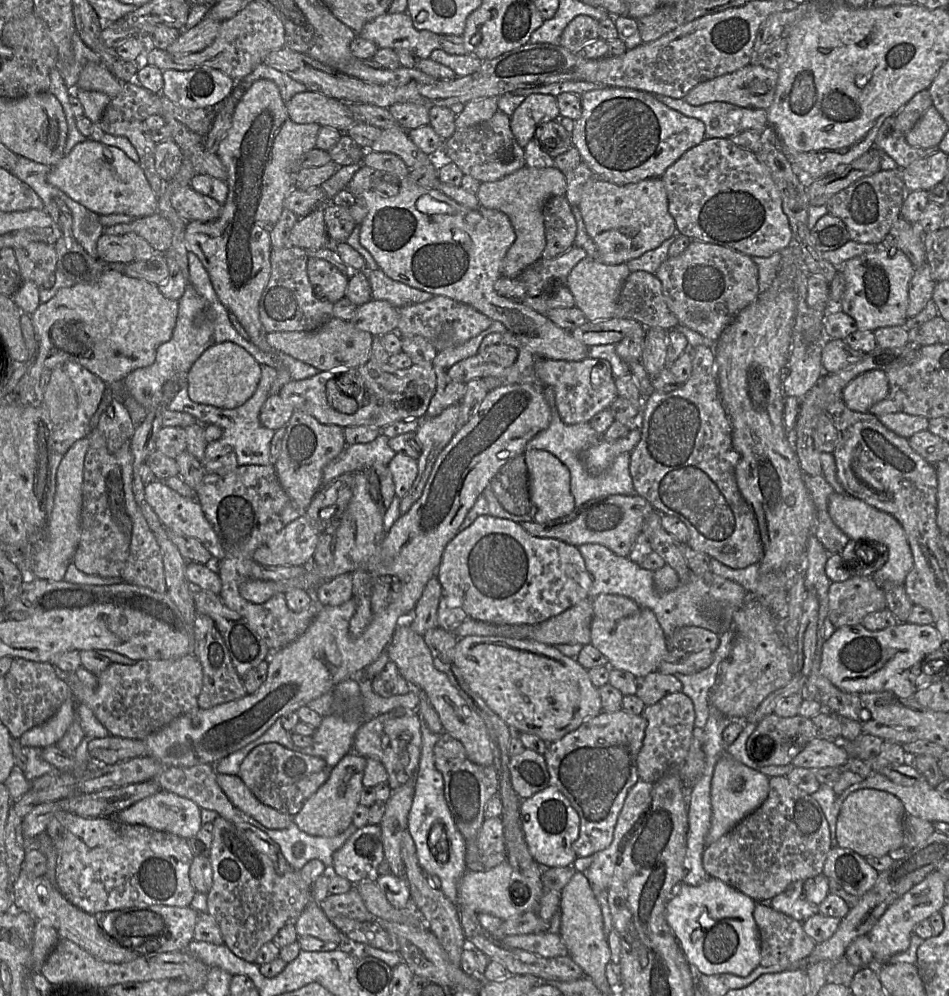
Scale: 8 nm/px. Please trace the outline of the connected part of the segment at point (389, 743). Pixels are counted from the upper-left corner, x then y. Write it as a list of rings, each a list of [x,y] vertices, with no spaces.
[[[401,707],[363,721],[355,734],[352,751],[381,762],[388,774],[387,783],[394,790],[417,774],[421,743],[421,715],[418,710]]]

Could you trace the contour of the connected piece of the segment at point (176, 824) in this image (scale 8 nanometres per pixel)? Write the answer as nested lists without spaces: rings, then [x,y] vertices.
[[[163,789],[121,810],[114,818],[185,839],[195,836],[202,826],[201,808],[195,802]]]

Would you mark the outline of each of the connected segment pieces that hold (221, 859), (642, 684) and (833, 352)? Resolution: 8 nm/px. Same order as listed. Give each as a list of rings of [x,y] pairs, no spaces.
[[[218,816],[213,826],[209,855],[213,883],[207,893],[207,912],[218,924],[224,944],[237,957],[255,963],[262,945],[271,941],[281,928],[296,924],[312,901],[311,884],[293,868],[283,875],[277,874],[270,859],[229,820]]]
[[[657,670],[645,677],[637,678],[636,695],[646,706],[657,703],[669,694],[681,691],[682,683],[675,675],[663,674]]]
[[[827,340],[821,352],[821,362],[826,374],[836,373],[860,361],[867,353],[854,350],[844,340]]]

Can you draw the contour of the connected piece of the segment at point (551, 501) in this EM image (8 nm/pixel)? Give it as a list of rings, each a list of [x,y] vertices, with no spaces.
[[[532,450],[525,452],[524,455],[529,474],[535,522],[547,523],[572,513],[576,506],[571,493],[569,469],[555,455],[546,450]]]

